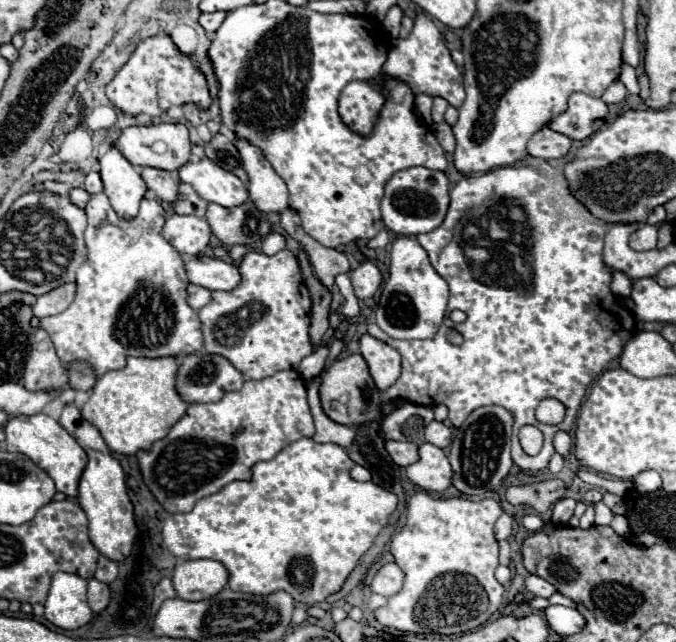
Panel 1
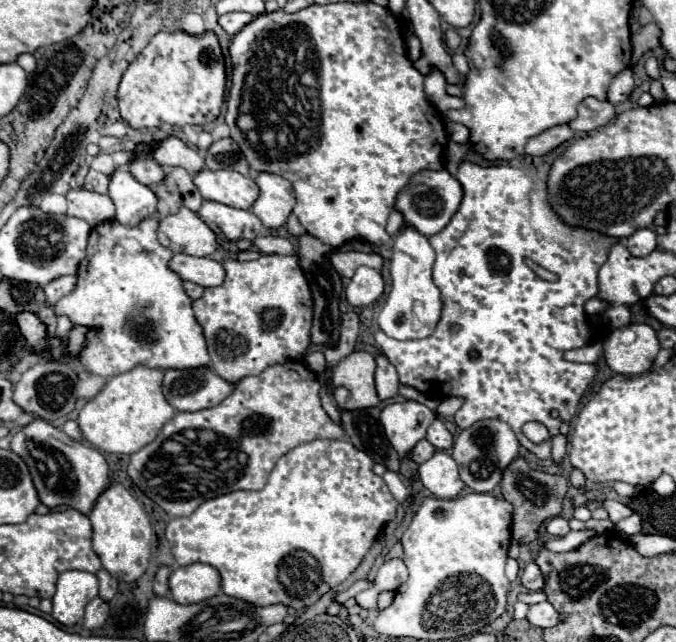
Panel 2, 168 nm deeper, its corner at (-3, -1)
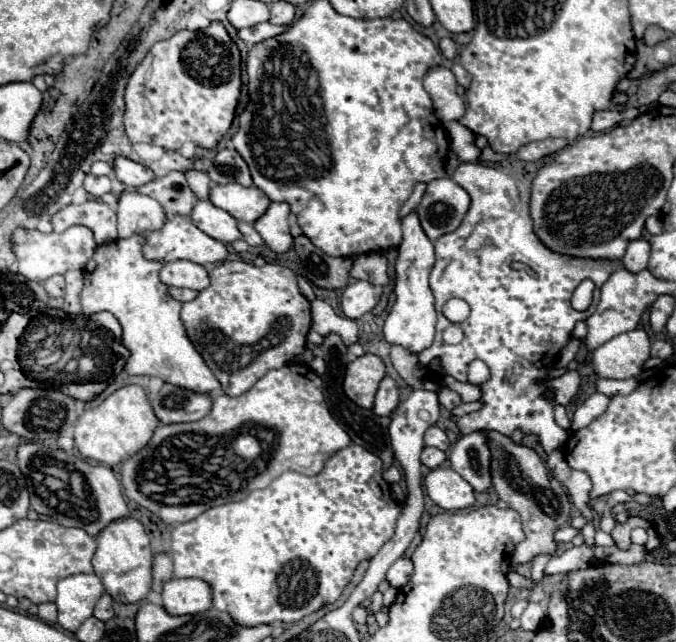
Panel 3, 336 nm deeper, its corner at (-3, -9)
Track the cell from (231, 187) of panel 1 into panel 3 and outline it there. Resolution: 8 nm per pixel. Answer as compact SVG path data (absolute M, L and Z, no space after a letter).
M239 183L215 185L209 193L209 199L215 207L225 209L237 221L245 223L255 223L255 219L259 219L259 215L263 215L271 203L271 199L255 185L243 187Z

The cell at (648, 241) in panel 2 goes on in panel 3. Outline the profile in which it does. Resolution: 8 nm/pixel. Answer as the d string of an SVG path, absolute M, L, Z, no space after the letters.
M635 239L629 243L621 263L623 267L627 267L629 271L643 271L647 267L649 261L649 253L651 253L651 245L645 239Z

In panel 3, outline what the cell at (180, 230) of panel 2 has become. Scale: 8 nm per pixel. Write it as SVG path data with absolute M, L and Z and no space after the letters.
M175 215L171 219L165 221L165 225L159 229L159 231L153 231L147 235L145 239L145 247L143 247L143 253L147 259L159 259L159 261L177 261L177 259L187 259L187 261L193 261L193 263L199 263L199 265L211 265L211 263L221 263L227 259L229 251L227 247L205 235L203 231L199 231L193 221L185 215Z

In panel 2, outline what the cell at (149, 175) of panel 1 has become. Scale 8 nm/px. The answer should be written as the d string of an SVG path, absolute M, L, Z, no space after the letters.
M137 157L137 159L131 159L129 163L129 173L143 185L157 185L163 181L165 173L163 169L159 167L159 163L155 159L149 159L149 157Z

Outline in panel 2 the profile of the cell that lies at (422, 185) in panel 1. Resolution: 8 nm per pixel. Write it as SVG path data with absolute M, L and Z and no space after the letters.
M445 169L441 171L421 171L417 173L411 183L399 193L395 209L405 215L405 223L413 225L423 235L435 235L439 233L455 215L463 199L463 187L461 183Z

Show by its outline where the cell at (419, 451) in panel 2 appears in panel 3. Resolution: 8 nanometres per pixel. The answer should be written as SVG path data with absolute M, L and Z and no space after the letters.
M425 447L423 453L421 453L421 463L423 463L425 467L429 467L429 469L439 467L445 459L447 459L445 453L439 451L439 449L435 449L435 447Z

